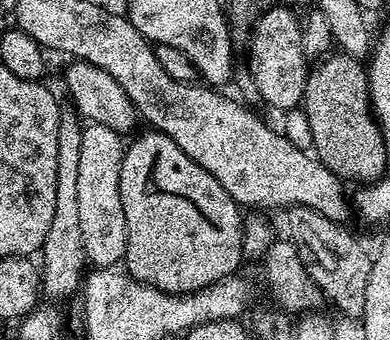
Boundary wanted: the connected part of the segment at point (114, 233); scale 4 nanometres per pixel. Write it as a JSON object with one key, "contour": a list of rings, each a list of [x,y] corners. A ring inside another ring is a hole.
{"contour":[[[92,123],[81,131],[79,143],[79,231],[83,234],[86,262],[93,267],[117,267],[127,251],[127,219],[119,195],[119,171],[123,171],[126,142],[111,127]]]}

